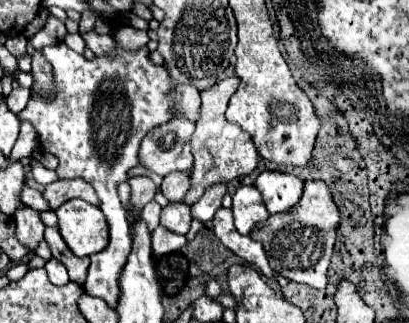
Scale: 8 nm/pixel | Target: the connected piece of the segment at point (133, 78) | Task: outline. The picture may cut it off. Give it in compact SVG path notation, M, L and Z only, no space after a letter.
M57 43L57 45L51 45L51 47L43 47L41 55L53 67L57 97L53 99L53 103L29 99L25 111L17 113L17 117L19 117L19 121L29 121L37 131L39 147L59 159L59 167L57 167L59 179L85 179L87 183L93 185L93 189L95 189L95 193L101 201L99 207L101 207L103 215L107 217L109 245L105 247L105 251L91 255L91 267L89 267L89 273L87 273L87 279L85 279L85 291L93 297L105 299L111 307L115 307L117 295L119 295L119 291L117 291L119 271L123 269L123 263L127 261L127 251L131 251L129 223L127 223L127 215L125 215L125 211L119 203L117 185L129 181L129 171L139 165L137 153L139 153L143 137L147 135L147 131L151 131L153 127L157 127L157 125L161 125L169 119L167 111L171 109L171 105L175 105L189 119L197 121L199 103L201 103L199 91L195 91L195 87L191 87L191 85L171 83L167 69L163 65L153 65L149 61L149 51L145 47L137 53L129 53L129 51L119 49L117 59L87 61L83 55L71 51L69 47L59 47L59 43Z

